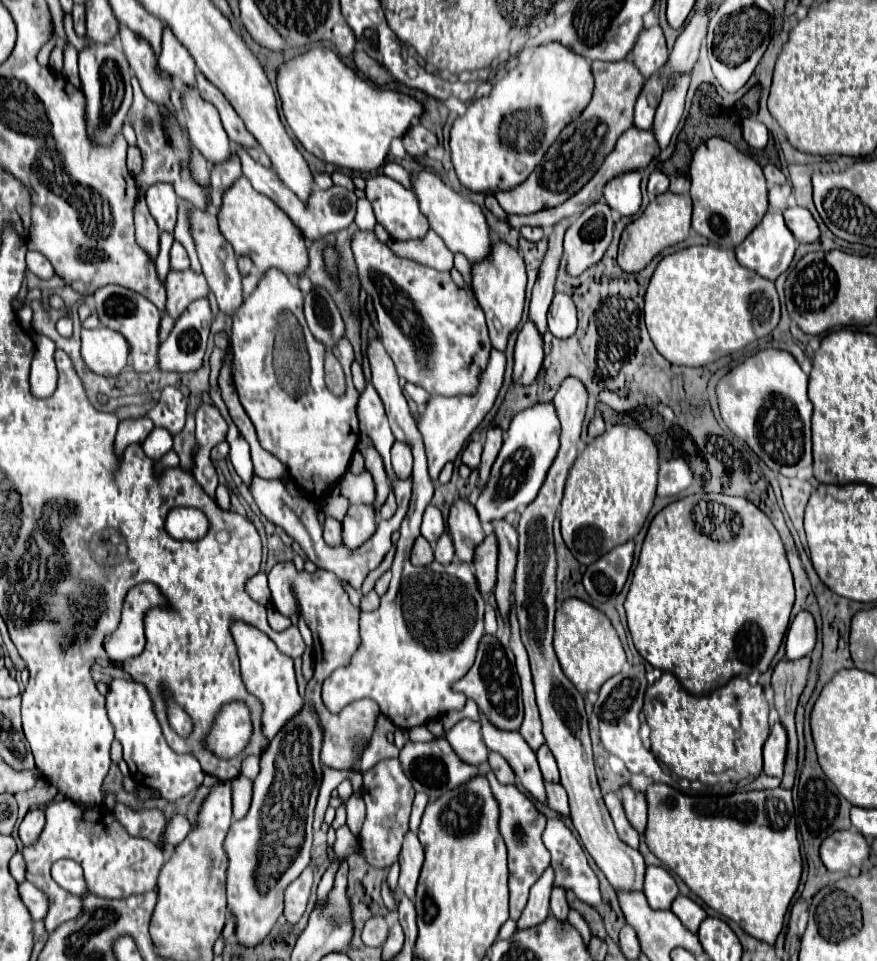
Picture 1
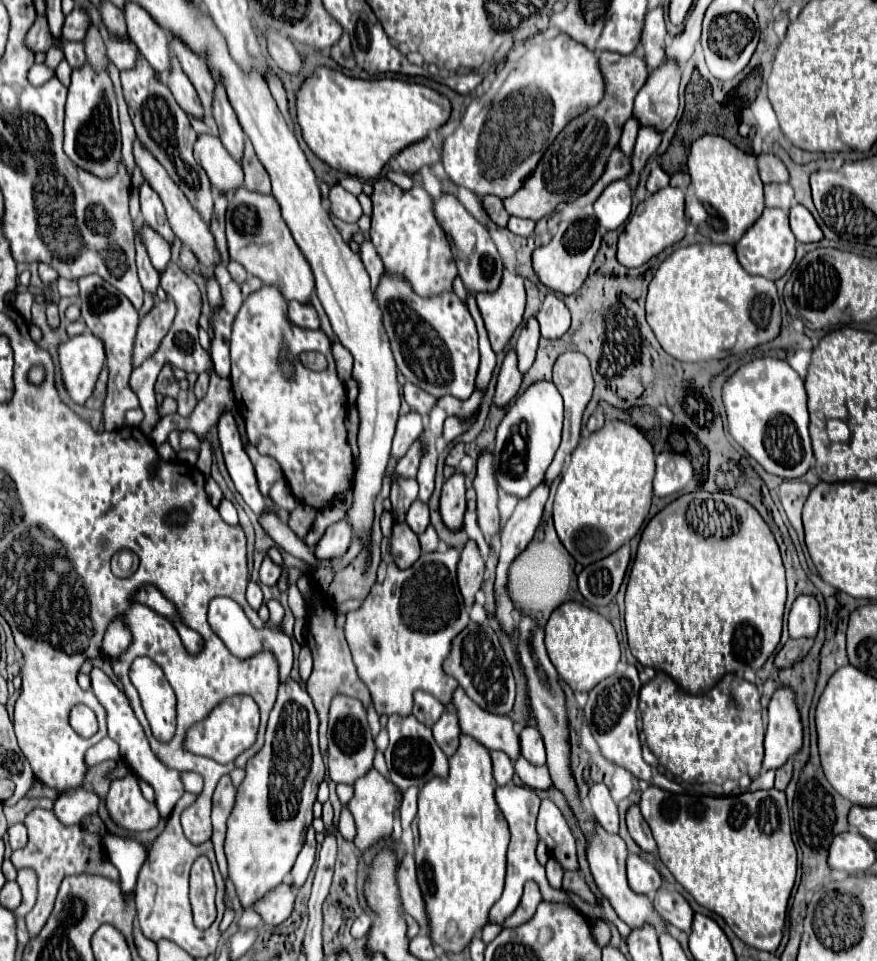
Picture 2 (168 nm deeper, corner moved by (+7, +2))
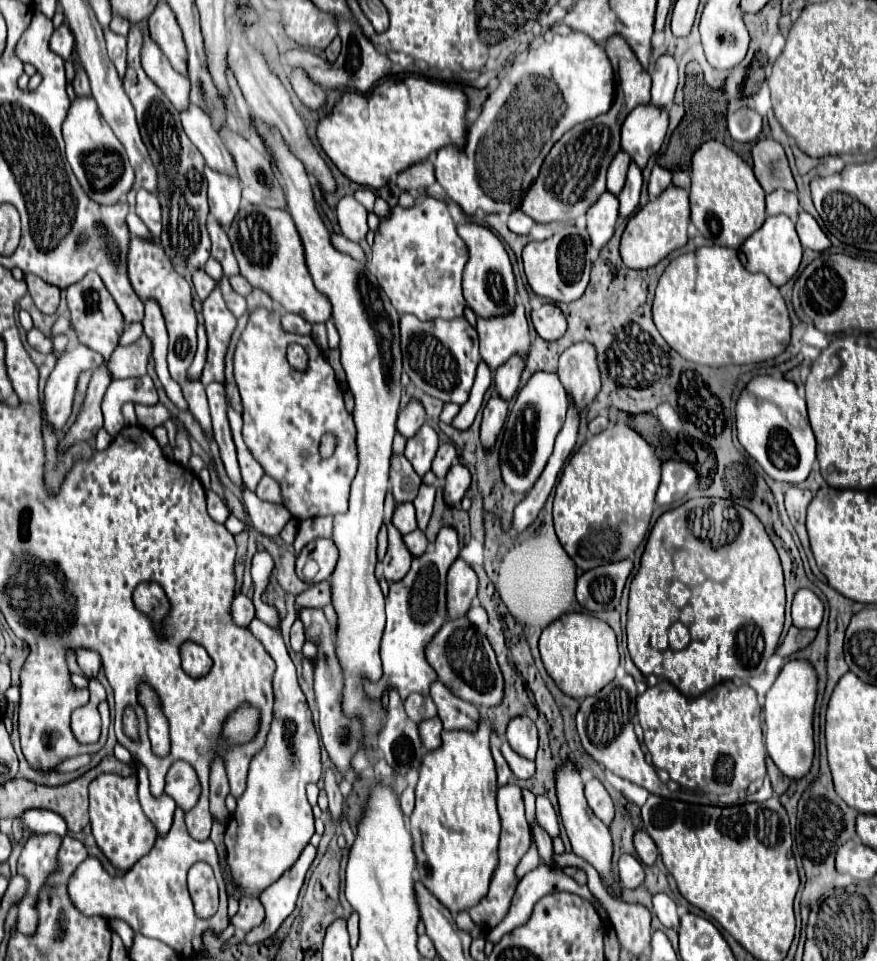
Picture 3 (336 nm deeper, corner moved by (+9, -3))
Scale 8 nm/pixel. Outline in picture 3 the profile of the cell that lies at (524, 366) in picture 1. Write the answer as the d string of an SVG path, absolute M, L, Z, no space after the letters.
M493 393L483 411L483 423L481 423L481 445L483 447L495 445L495 439L505 423L505 417L507 417L507 401L499 397L497 393Z

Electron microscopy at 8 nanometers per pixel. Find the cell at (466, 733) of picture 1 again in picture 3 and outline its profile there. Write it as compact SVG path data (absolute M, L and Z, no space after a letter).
M439 717L419 723L419 733L423 737L423 745L427 751L435 751L441 747L441 731L443 731L443 725L441 725Z

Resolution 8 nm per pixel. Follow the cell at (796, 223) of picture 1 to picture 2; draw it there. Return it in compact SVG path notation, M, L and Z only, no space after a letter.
M795 204L789 212L789 218L791 218L791 230L793 230L793 234L799 242L819 242L819 240L823 240L823 232L821 232L819 224L815 222L813 214L805 206Z

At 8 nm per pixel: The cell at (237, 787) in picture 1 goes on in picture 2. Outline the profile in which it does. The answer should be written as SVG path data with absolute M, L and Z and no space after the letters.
M221 778L215 794L213 794L213 836L211 842L215 846L215 854L217 854L217 862L219 862L219 870L224 878L224 882L228 877L228 866L225 854L223 854L223 838L225 838L225 822L231 814L231 808L235 804L235 794L237 790L231 784L231 778Z

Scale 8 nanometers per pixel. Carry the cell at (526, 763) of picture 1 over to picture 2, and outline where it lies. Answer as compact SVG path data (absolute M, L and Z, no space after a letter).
M461 688L453 692L451 704L455 706L459 728L463 734L475 738L489 750L501 750L511 760L519 758L519 736L513 730L513 722L509 716L499 716L493 712L485 712L479 708Z

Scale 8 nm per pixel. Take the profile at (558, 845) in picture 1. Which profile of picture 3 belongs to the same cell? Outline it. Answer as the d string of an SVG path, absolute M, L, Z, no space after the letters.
M541 795L537 797L537 821L549 833L551 839L559 837L559 829L561 829L559 817L557 817L551 801L547 797L541 797Z

